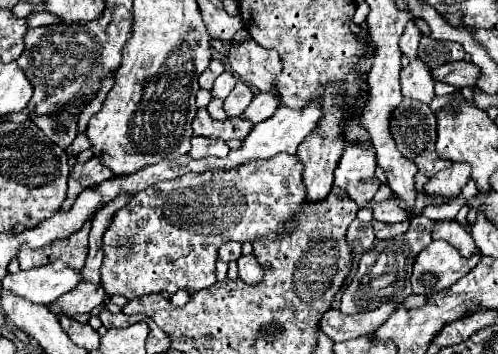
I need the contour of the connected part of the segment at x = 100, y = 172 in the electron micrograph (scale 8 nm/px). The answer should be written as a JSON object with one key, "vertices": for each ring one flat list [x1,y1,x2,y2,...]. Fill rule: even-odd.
{"vertices":[[96,157,88,159,86,163,76,163,70,169,68,193,66,193,66,201,62,203,62,209,70,209,70,205,74,205,74,197,78,197,82,189,88,189,90,185,100,185,102,181,108,181,110,177,114,177,110,169,106,169]]}

